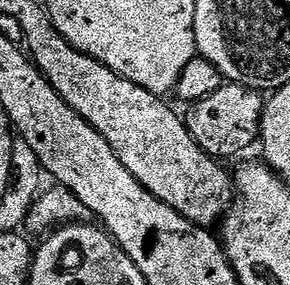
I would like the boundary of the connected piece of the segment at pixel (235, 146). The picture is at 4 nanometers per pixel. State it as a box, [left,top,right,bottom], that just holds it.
[186,82,265,158]

